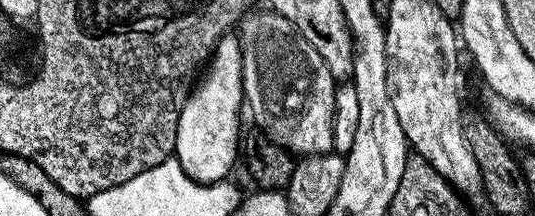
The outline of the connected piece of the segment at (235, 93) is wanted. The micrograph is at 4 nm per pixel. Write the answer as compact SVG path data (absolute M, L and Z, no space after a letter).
M224 37L212 51L209 62L201 78L192 87L185 105L181 109L181 121L177 121L177 141L174 158L179 159L180 168L192 182L208 185L224 181L235 167L235 158L241 155L241 135L239 139L239 110L245 107L243 98L243 48L235 37Z

